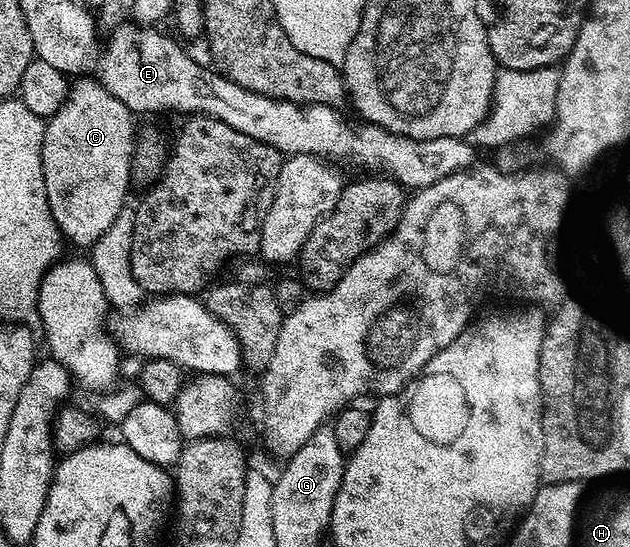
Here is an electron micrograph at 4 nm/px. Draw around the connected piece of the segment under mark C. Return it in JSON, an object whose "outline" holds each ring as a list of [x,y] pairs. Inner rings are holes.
{"outline":[[[86,75],[69,86],[66,100],[45,122],[46,134],[42,137],[42,174],[46,184],[46,202],[50,204],[50,213],[58,224],[61,236],[67,242],[93,247],[112,227],[112,223],[123,212],[126,192],[132,186],[130,163],[134,160],[134,142],[136,140],[135,118],[128,107],[116,99],[93,76]]]}

